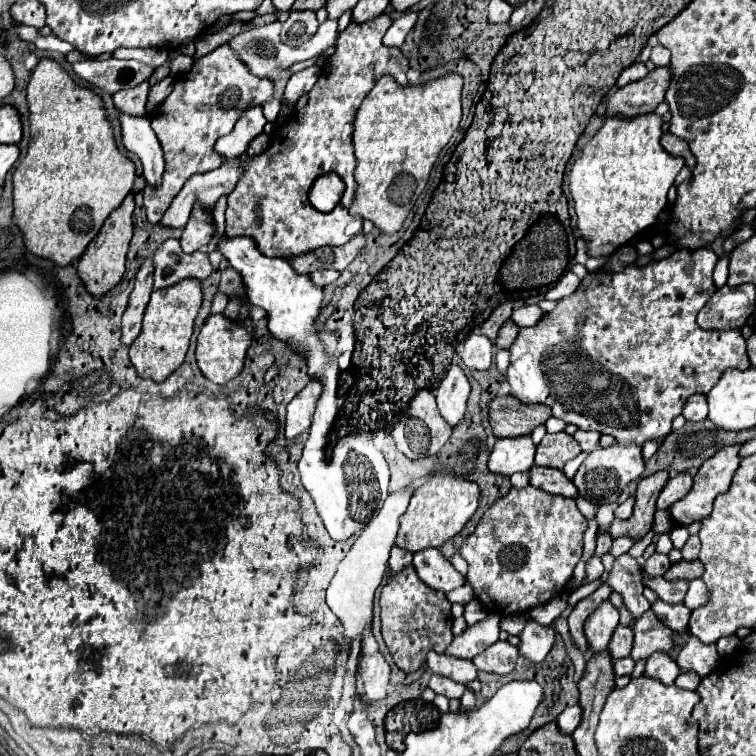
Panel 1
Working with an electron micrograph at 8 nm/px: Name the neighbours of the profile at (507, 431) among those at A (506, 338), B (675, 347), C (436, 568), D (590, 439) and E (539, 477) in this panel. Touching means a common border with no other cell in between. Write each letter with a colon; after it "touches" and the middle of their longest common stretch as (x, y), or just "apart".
A: apart
B: touches (531, 403)
C: apart
D: apart
E: apart

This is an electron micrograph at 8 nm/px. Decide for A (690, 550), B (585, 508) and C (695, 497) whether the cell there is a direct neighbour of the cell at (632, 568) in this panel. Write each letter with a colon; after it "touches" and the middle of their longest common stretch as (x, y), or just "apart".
A: apart
B: apart
C: apart

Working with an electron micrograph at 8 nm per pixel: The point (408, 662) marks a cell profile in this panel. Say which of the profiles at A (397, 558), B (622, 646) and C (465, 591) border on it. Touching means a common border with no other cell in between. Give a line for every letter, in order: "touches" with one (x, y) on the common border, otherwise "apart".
A: touches (402, 569)
B: apart
C: touches (448, 598)

